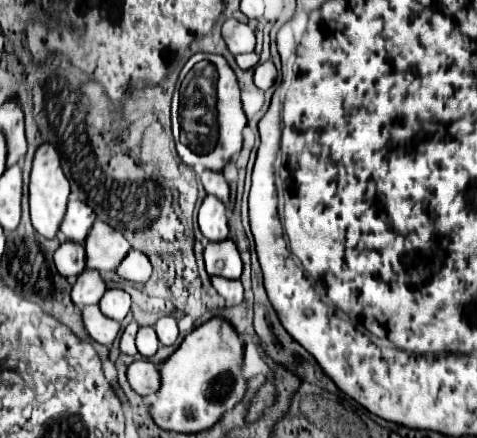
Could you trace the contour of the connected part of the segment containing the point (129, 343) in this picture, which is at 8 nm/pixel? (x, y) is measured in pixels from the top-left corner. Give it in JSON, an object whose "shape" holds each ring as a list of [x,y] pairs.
{"shape":[[[131,321],[121,335],[121,351],[127,355],[137,355],[137,347],[135,347],[135,333],[137,333],[139,325],[135,321]]]}

